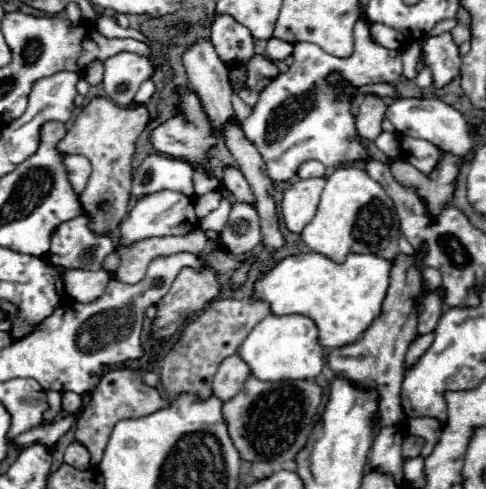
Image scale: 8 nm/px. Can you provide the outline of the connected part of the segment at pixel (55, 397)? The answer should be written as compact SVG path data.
M47 392L47 400L49 400L49 412L45 414L45 420L51 422L55 418L55 414L61 410L61 394L59 392Z

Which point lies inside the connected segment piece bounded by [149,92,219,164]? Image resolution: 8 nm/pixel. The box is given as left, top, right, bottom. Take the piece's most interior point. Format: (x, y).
(188, 135)

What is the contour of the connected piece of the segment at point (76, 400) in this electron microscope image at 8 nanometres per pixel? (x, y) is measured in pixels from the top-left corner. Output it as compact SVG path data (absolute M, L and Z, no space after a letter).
M65 392L63 394L63 410L65 412L77 412L79 410L79 406L81 406L81 396L79 394L75 394L75 392Z

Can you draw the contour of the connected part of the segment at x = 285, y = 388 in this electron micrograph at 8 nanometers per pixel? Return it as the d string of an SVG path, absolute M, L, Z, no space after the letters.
M253 374L247 378L243 390L227 400L223 404L223 416L229 426L229 436L239 450L243 460L267 460L267 462L287 462L293 460L299 450L307 444L309 432L315 424L315 414L319 408L323 396L323 388L315 380L283 380L283 382L263 382L259 378L253 378Z

